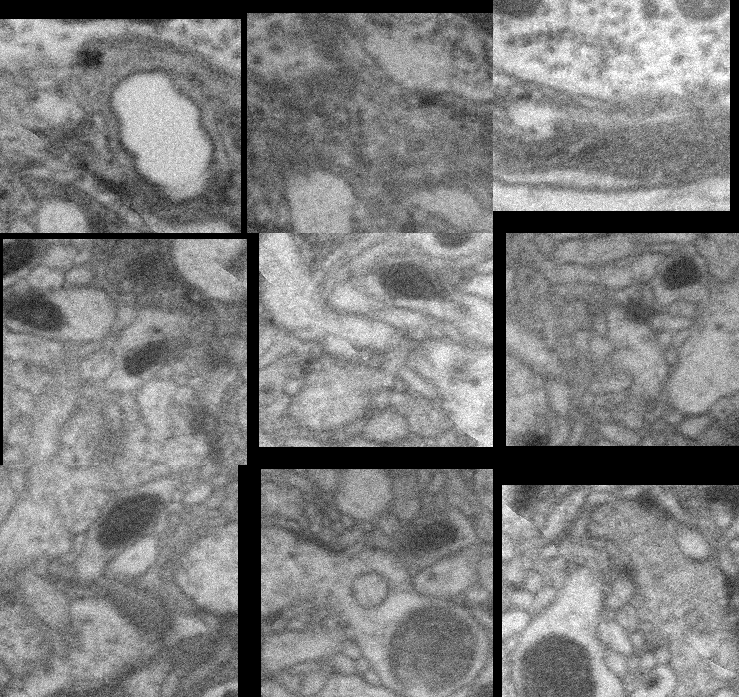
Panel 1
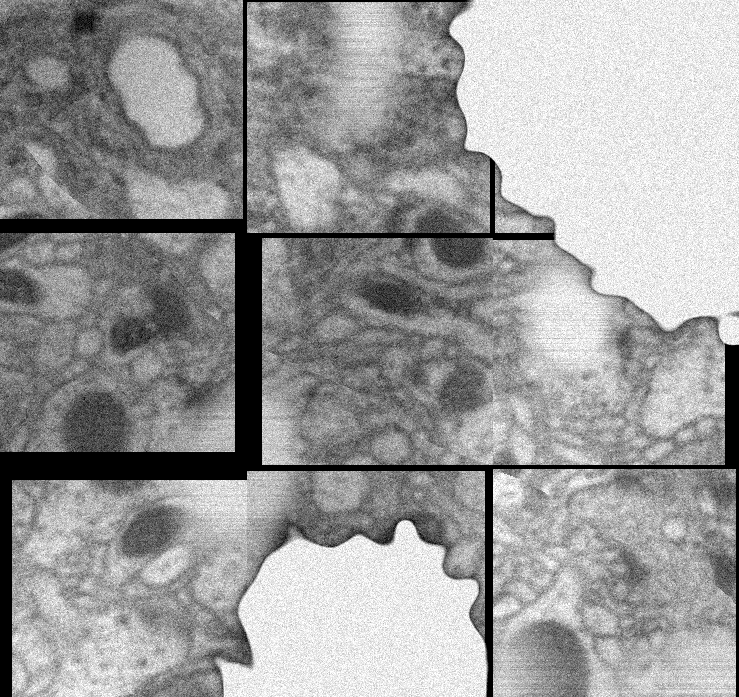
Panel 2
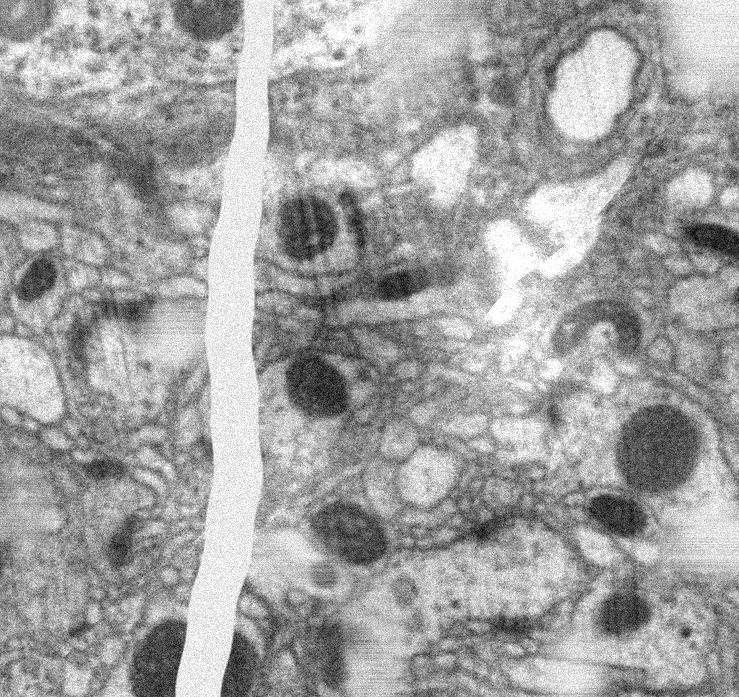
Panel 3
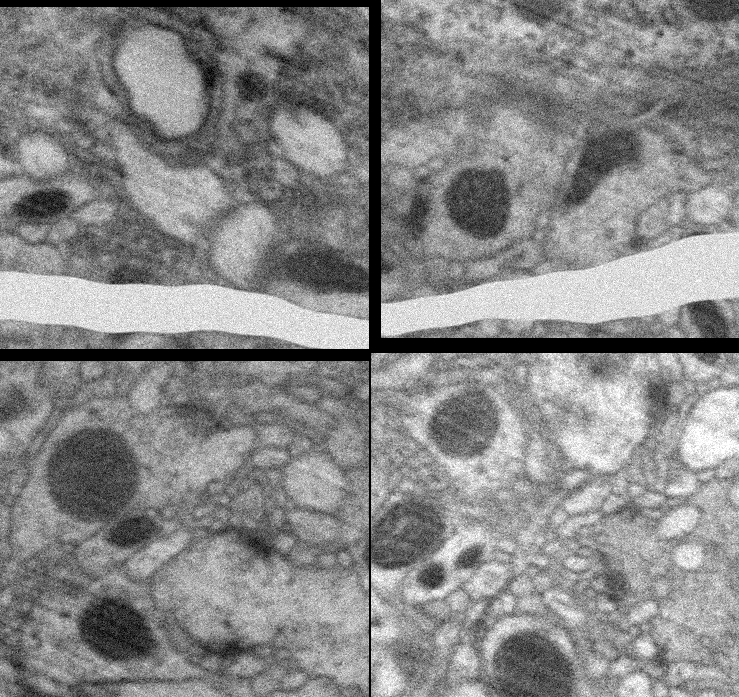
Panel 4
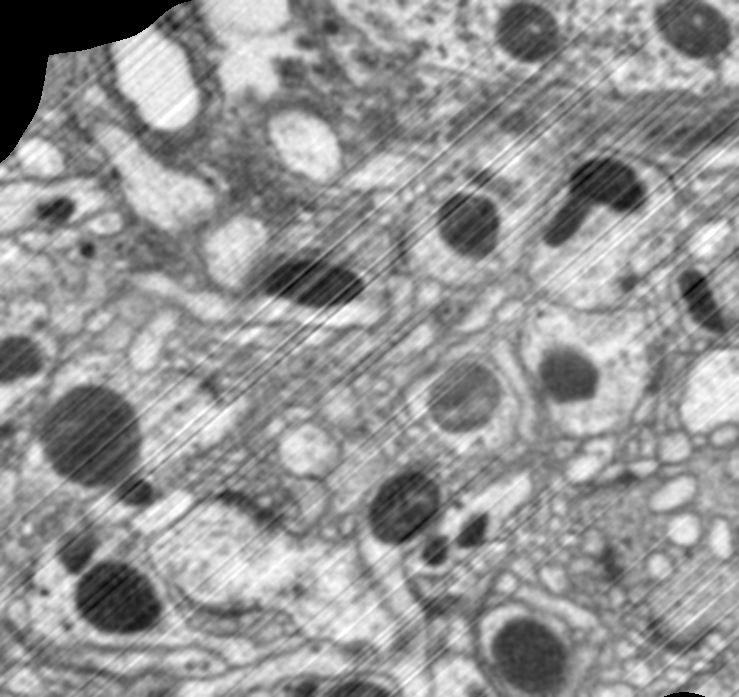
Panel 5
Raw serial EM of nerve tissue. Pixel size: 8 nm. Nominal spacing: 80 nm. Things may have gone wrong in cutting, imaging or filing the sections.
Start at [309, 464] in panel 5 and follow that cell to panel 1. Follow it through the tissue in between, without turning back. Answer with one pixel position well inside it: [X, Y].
[365, 493]

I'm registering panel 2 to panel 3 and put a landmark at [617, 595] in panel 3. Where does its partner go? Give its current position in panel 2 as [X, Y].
[148, 606]

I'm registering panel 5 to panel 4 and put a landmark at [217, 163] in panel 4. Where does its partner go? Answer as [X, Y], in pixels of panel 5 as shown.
[218, 178]

